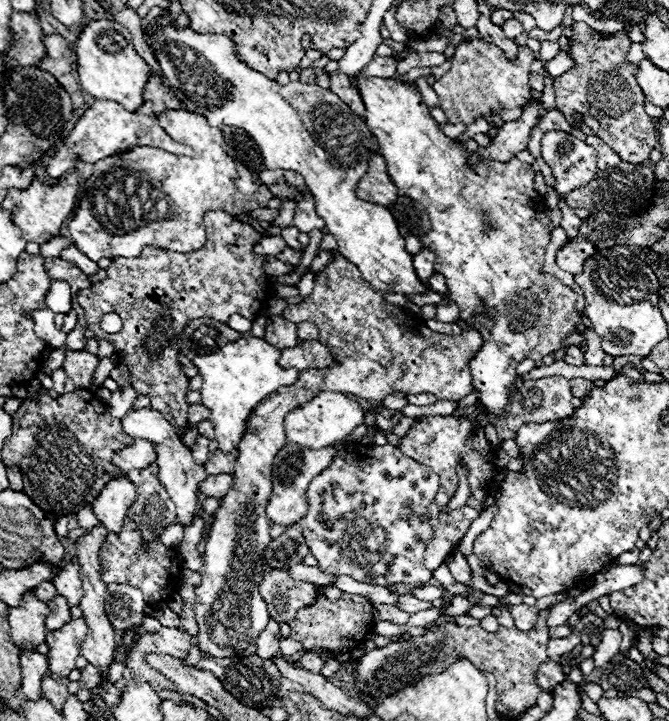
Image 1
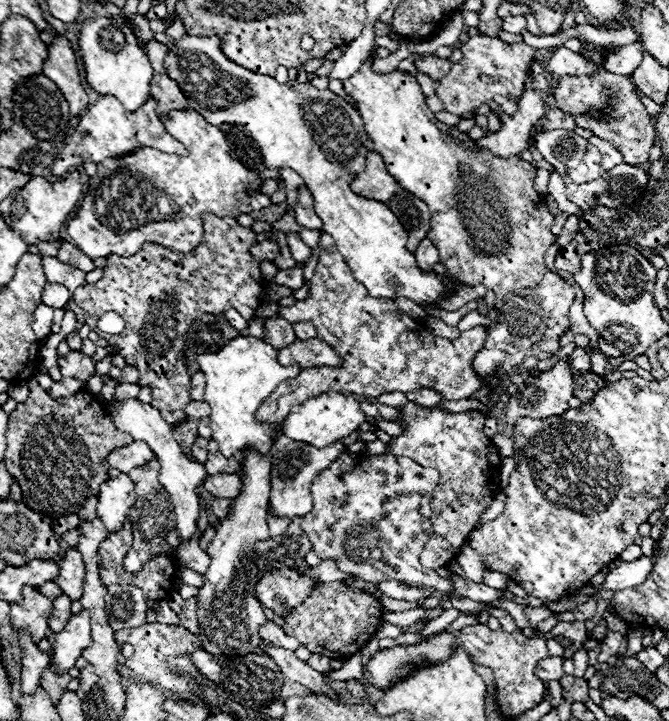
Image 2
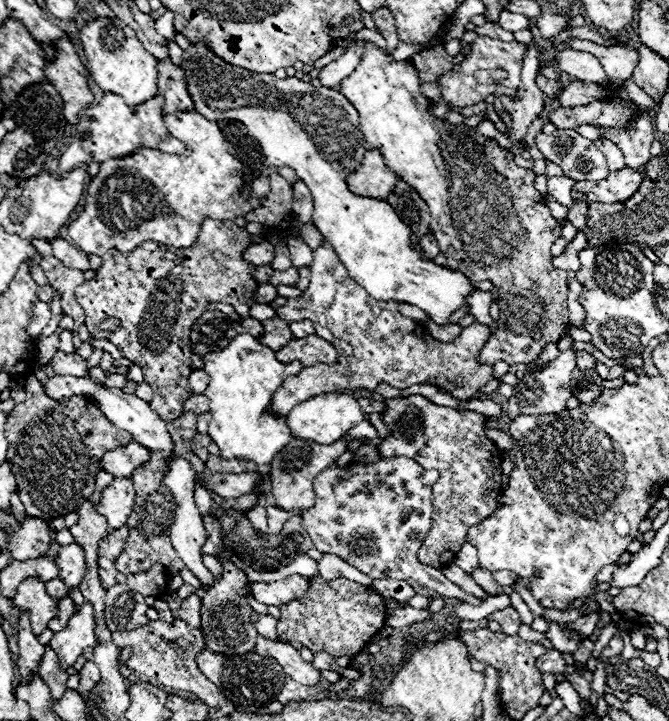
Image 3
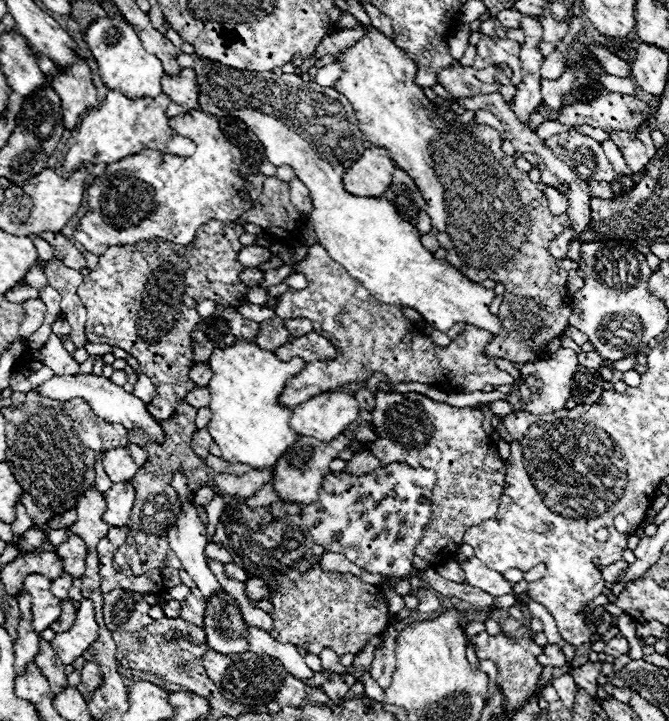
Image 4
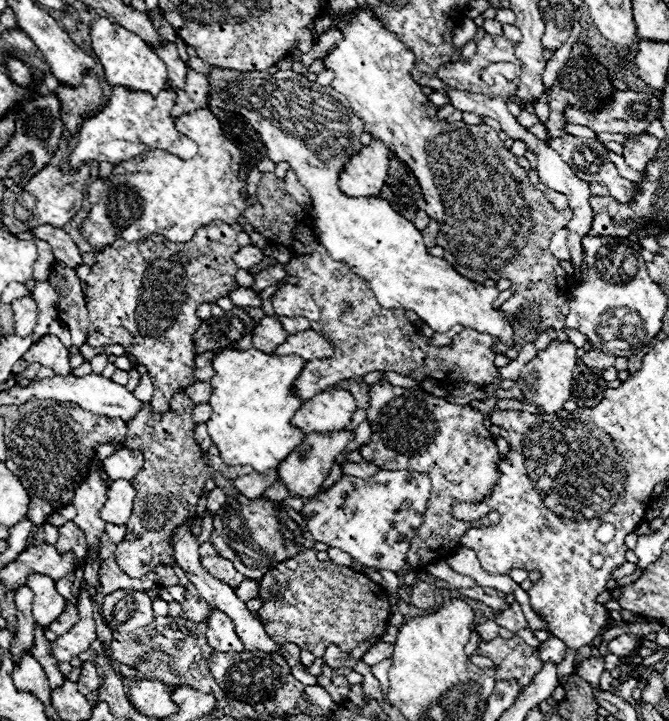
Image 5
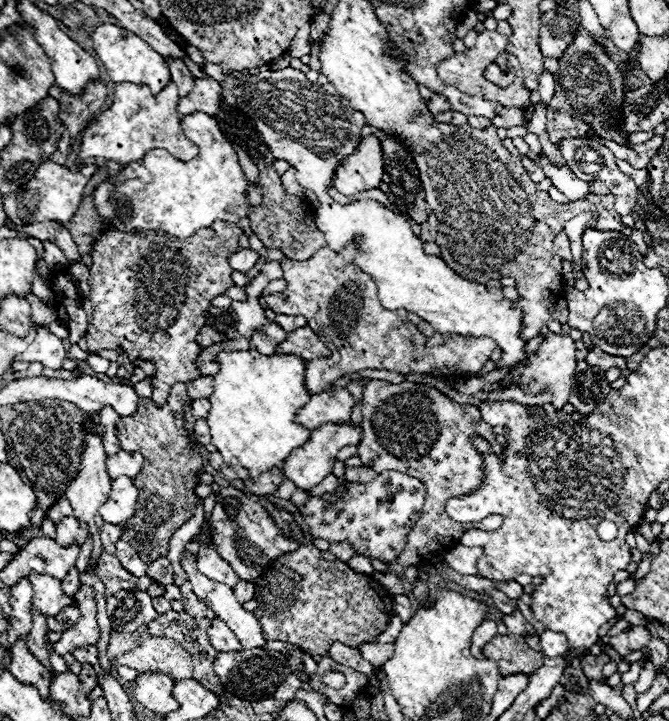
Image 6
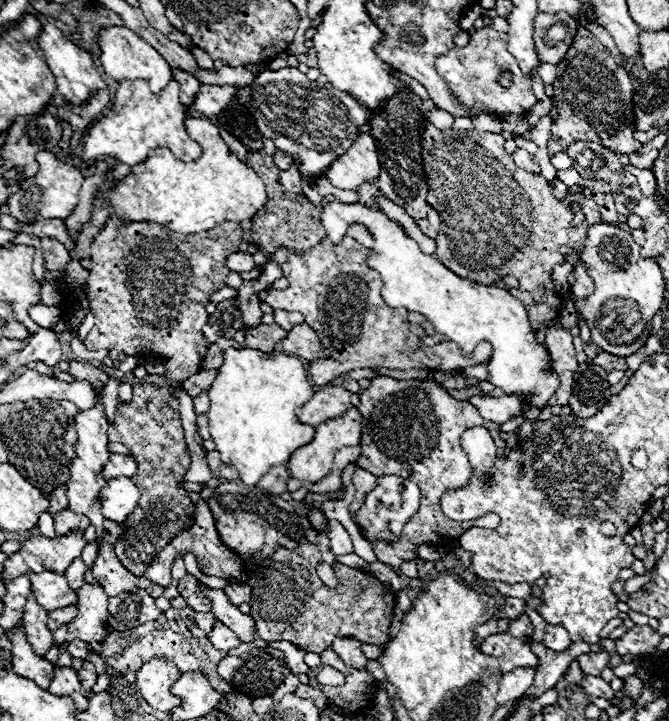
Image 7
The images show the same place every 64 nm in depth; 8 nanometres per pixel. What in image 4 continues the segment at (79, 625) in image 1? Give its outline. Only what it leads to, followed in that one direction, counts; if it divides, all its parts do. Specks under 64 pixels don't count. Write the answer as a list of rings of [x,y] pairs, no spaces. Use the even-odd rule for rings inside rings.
[[[82,598],[78,604],[78,616],[72,630],[68,630],[68,634],[56,634],[56,638],[50,644],[66,666],[72,664],[74,658],[82,656],[96,642],[96,638],[98,624],[94,620],[94,606],[88,598]]]

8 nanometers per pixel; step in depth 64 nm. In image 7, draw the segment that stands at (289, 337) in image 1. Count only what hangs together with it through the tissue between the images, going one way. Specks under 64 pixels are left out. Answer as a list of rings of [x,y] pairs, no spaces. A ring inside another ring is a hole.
[[[260,324],[256,328],[250,328],[246,332],[246,344],[254,350],[262,350],[262,352],[274,352],[276,342],[280,342],[286,336],[286,330],[280,328],[278,324]]]

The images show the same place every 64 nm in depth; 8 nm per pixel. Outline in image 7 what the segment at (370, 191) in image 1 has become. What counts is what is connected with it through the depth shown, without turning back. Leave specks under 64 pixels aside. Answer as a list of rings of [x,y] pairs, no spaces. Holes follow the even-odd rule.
[[[358,134],[350,150],[338,156],[326,170],[326,178],[340,190],[354,190],[366,180],[376,180],[378,174],[380,160],[370,134]]]

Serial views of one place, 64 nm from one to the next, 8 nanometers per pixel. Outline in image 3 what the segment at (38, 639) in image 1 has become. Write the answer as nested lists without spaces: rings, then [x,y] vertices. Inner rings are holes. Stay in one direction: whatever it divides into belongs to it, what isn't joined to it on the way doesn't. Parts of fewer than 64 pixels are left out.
[[[26,578],[18,586],[14,604],[20,610],[28,610],[32,632],[38,636],[48,628],[48,622],[58,614],[58,600],[46,592],[46,584],[40,578]]]

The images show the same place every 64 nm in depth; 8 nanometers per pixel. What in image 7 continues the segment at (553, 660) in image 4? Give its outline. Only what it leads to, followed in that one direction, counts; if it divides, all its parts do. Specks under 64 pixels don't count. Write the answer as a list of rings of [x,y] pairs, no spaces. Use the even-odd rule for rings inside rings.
[[[548,626],[546,634],[544,634],[544,644],[548,648],[556,650],[556,652],[562,652],[562,650],[566,650],[572,644],[572,640],[570,640],[566,628],[562,628],[562,626]]]

